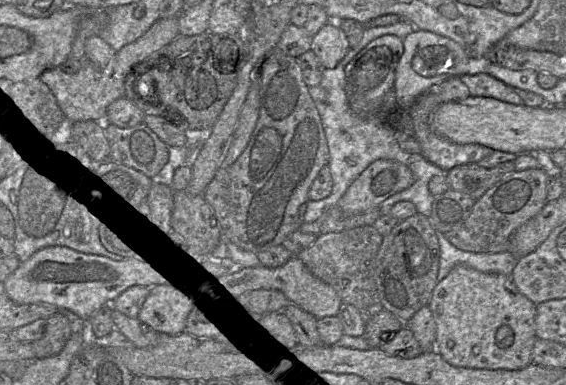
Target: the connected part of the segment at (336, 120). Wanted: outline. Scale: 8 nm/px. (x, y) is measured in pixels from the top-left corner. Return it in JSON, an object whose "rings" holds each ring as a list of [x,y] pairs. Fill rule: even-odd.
{"rings":[[[356,46],[349,48],[345,57],[335,68],[323,68],[322,80],[319,85],[308,87],[308,92],[318,110],[324,129],[329,149],[329,167],[332,176],[331,194],[318,201],[307,201],[306,212],[303,215],[303,223],[315,222],[325,211],[326,220],[320,228],[320,234],[341,232],[359,226],[373,226],[374,222],[382,215],[390,212],[393,205],[400,201],[412,202],[419,214],[430,217],[432,213],[433,195],[429,191],[428,183],[433,176],[446,174],[440,167],[428,161],[421,153],[408,153],[402,150],[396,140],[395,133],[383,123],[383,115],[389,105],[395,102],[393,89],[383,101],[381,111],[376,114],[356,114],[348,104],[345,92],[347,64],[356,56]],[[388,159],[406,165],[415,177],[414,183],[405,190],[395,193],[386,199],[381,212],[379,207],[374,207],[356,215],[346,215],[338,206],[338,202],[354,182],[354,180],[374,161]]]}

